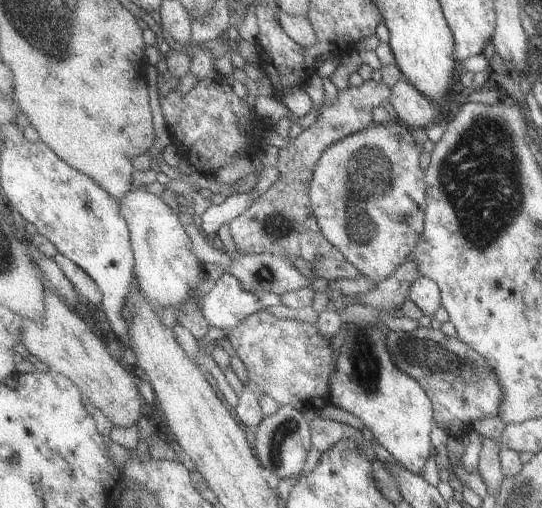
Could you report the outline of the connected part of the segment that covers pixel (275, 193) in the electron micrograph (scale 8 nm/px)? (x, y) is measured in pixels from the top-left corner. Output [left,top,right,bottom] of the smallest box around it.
[231,81,392,282]

